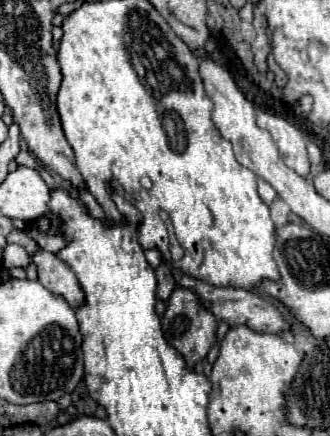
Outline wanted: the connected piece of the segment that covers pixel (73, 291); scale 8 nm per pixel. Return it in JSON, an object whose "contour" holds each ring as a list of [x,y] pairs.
{"contour":[[[38,249],[36,253],[32,253],[32,263],[38,269],[38,281],[46,289],[64,297],[72,307],[82,303],[84,293],[80,289],[80,283],[64,261],[60,261],[54,253]]]}

